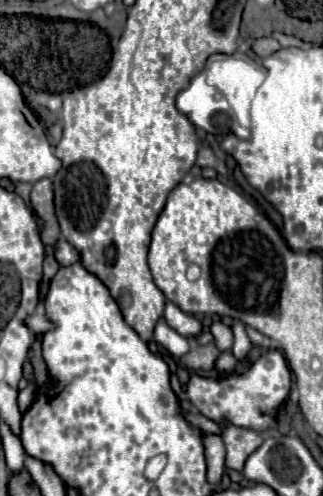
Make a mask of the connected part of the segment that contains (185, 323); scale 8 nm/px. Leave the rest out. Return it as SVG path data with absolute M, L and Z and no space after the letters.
M172 302L166 304L164 318L166 318L166 322L168 322L178 334L188 336L188 338L192 338L194 334L200 334L200 330L202 330L202 324L200 324L196 318L192 318L192 316L186 314L186 312L182 312L182 310L180 310L176 304L172 304Z

